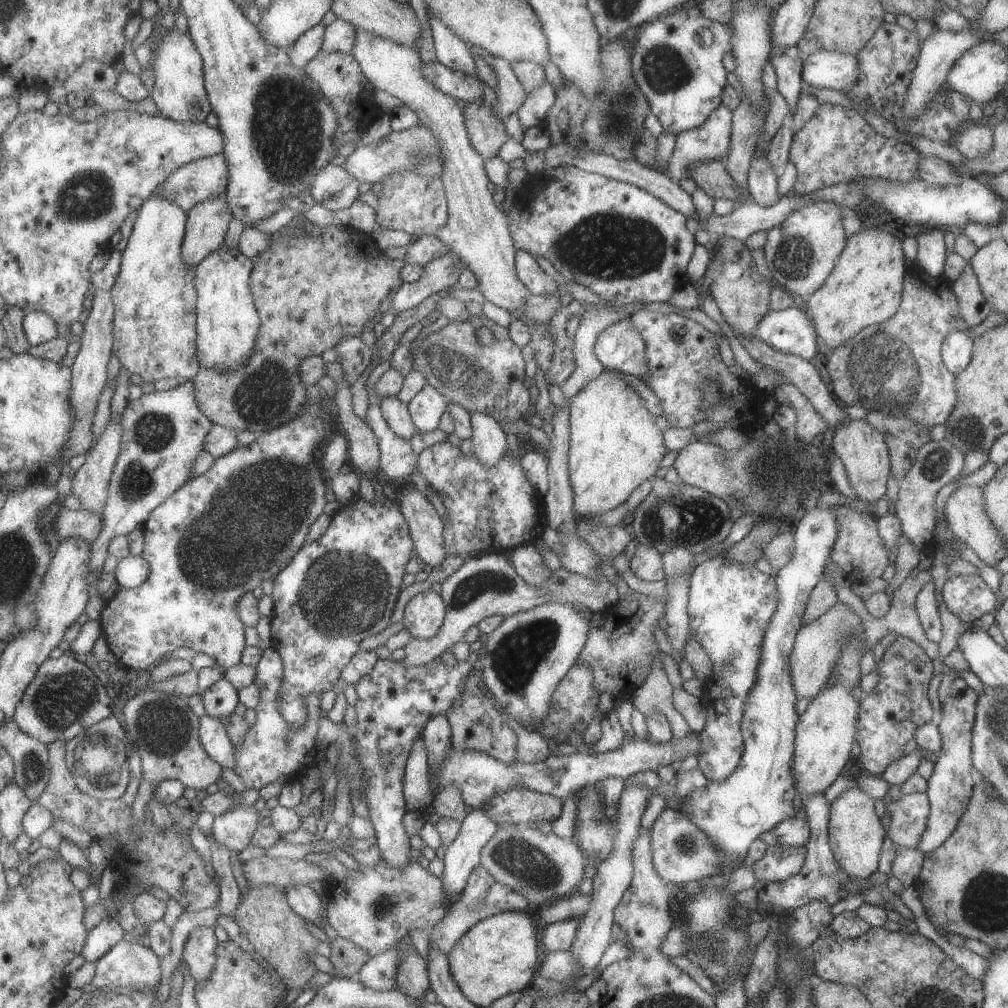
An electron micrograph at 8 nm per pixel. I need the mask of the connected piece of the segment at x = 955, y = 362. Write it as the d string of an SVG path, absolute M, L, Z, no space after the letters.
M954 328L944 339L941 355L946 368L958 376L972 360L973 338L968 331Z

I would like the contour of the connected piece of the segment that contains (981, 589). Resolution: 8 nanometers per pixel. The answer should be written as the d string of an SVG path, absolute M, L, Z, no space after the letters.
M960 575L948 578L943 586L943 600L947 608L962 623L973 623L983 614L993 613L996 595L987 580L980 575Z

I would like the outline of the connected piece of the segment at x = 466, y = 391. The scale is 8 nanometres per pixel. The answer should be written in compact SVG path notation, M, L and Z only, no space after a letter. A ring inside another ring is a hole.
M474 315L465 322L450 322L441 330L436 330L434 334L428 336L418 348L415 368L422 372L428 379L428 383L434 385L449 402L461 404L471 413L486 413L500 422L510 420L515 423L518 420L524 420L530 423L528 418L536 413L533 410L530 381L528 374L526 374L528 372L526 370L526 358L524 358L524 350L521 348L512 338L510 326L501 326L488 316ZM482 326L489 327L496 336L496 342L490 348L484 346L476 336L476 330Z

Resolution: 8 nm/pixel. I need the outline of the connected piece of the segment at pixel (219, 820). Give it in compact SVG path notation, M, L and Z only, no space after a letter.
M253 807L232 809L229 816L217 817L214 821L213 835L222 848L246 850L253 844L254 835L262 824L260 811Z

